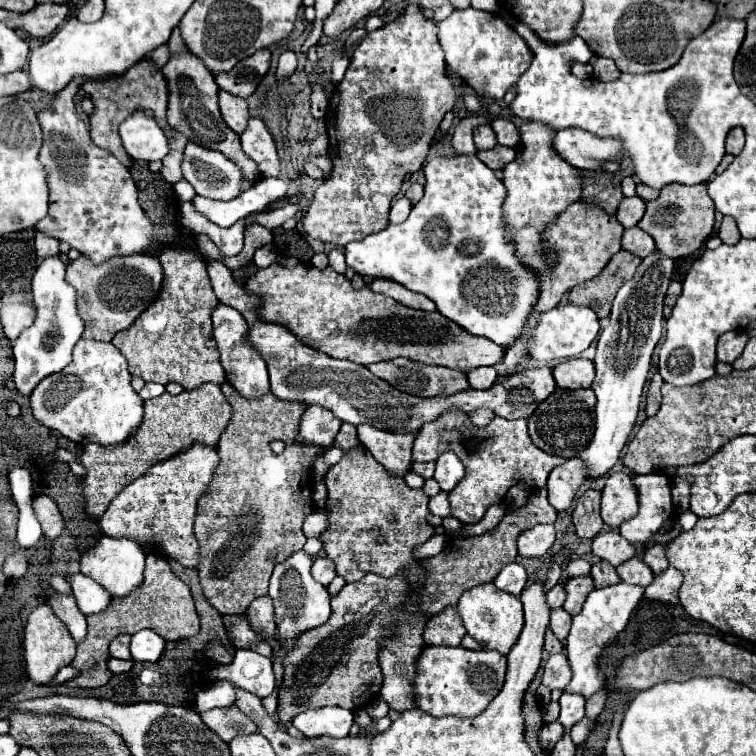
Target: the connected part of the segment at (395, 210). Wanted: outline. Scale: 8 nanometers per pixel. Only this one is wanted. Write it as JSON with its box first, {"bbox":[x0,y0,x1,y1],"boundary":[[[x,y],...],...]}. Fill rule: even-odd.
{"bbox":[390,198,412,224],"boundary":[[[398,198],[394,204],[392,204],[392,208],[390,208],[390,224],[400,224],[400,222],[404,222],[406,218],[408,218],[408,214],[410,214],[410,208],[412,208],[412,204],[410,204],[410,200],[408,198]]]}

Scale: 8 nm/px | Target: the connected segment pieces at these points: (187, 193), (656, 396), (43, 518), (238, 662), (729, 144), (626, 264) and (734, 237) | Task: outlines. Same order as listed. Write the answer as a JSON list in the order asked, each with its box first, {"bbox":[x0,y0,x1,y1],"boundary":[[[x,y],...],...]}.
[{"bbox":[174,180,196,202],"boundary":[[[186,180],[176,182],[176,184],[174,184],[174,192],[176,192],[176,196],[178,196],[180,200],[186,200],[186,202],[190,202],[190,200],[192,200],[192,196],[196,194],[196,192],[194,192],[194,188],[192,188]]]},{"bbox":[646,372,662,416],"boundary":[[[656,372],[650,380],[650,386],[648,386],[648,394],[646,394],[646,416],[654,416],[660,408],[660,386],[662,386],[662,376]]]},{"bbox":[34,498,64,540],"boundary":[[[36,498],[34,500],[34,512],[42,524],[44,536],[48,536],[50,540],[58,538],[62,528],[64,528],[64,520],[62,520],[56,504],[52,504],[50,498]]]},{"bbox":[208,650,276,698],"boundary":[[[236,650],[232,664],[216,666],[208,674],[210,680],[234,682],[258,698],[268,698],[276,690],[272,660],[252,650]]]},{"bbox":[726,128,744,156],"boundary":[[[732,128],[726,138],[726,152],[732,156],[738,156],[742,152],[742,148],[744,148],[744,130]]]},{"bbox":[568,250,642,318],"boundary":[[[620,250],[612,256],[608,266],[592,280],[576,286],[570,290],[568,300],[576,306],[588,306],[594,312],[598,312],[598,318],[606,318],[612,308],[612,300],[618,292],[618,288],[630,280],[634,270],[638,268],[642,260],[634,254]]]},{"bbox":[718,216,742,244],"boundary":[[[724,216],[722,224],[720,224],[720,228],[718,228],[718,236],[722,238],[724,244],[736,244],[736,242],[742,238],[736,222],[734,222],[730,216]]]}]

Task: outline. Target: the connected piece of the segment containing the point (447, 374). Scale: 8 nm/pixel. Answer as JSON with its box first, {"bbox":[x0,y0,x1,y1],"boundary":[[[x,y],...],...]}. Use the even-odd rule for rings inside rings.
{"bbox":[368,358,470,398],"boundary":[[[396,358],[368,366],[372,374],[386,380],[394,388],[420,398],[452,396],[470,388],[466,374],[444,366],[428,366],[408,358]]]}

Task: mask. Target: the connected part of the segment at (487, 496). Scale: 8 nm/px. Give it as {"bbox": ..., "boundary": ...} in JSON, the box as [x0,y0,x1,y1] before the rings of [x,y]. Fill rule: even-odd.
{"bbox":[412,410,566,524],"boundary":[[[450,410],[440,414],[436,422],[426,422],[414,440],[412,456],[414,462],[436,462],[438,456],[448,450],[460,458],[466,470],[464,478],[448,494],[452,516],[462,524],[474,524],[482,520],[488,506],[502,502],[506,492],[520,480],[528,486],[544,488],[548,472],[566,462],[566,458],[546,454],[532,444],[526,420],[504,420],[495,416],[486,428],[476,428],[462,410]]]}

